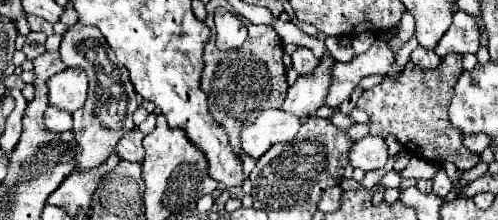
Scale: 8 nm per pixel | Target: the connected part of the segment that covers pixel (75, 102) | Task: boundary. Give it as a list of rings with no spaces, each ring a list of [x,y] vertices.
[[[67,68],[49,78],[49,104],[67,112],[75,112],[87,98],[87,74],[79,68]]]

